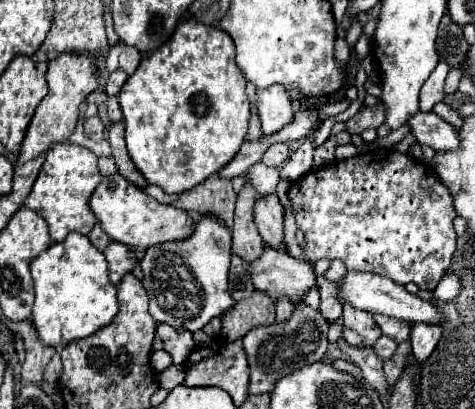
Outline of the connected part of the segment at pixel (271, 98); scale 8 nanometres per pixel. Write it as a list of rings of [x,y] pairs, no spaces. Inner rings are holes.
[[[272,85],[270,89],[258,89],[254,107],[258,111],[264,135],[282,129],[282,125],[288,125],[288,121],[292,121],[294,115],[292,101],[282,85]]]

